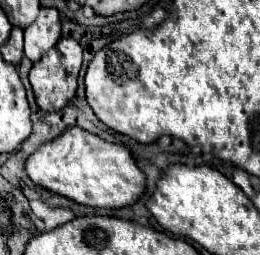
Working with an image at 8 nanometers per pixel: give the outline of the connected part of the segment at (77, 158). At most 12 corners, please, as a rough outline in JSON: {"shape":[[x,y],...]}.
{"shape":[[80,126],[24,168],[78,204],[130,206],[146,186],[122,144]]}

